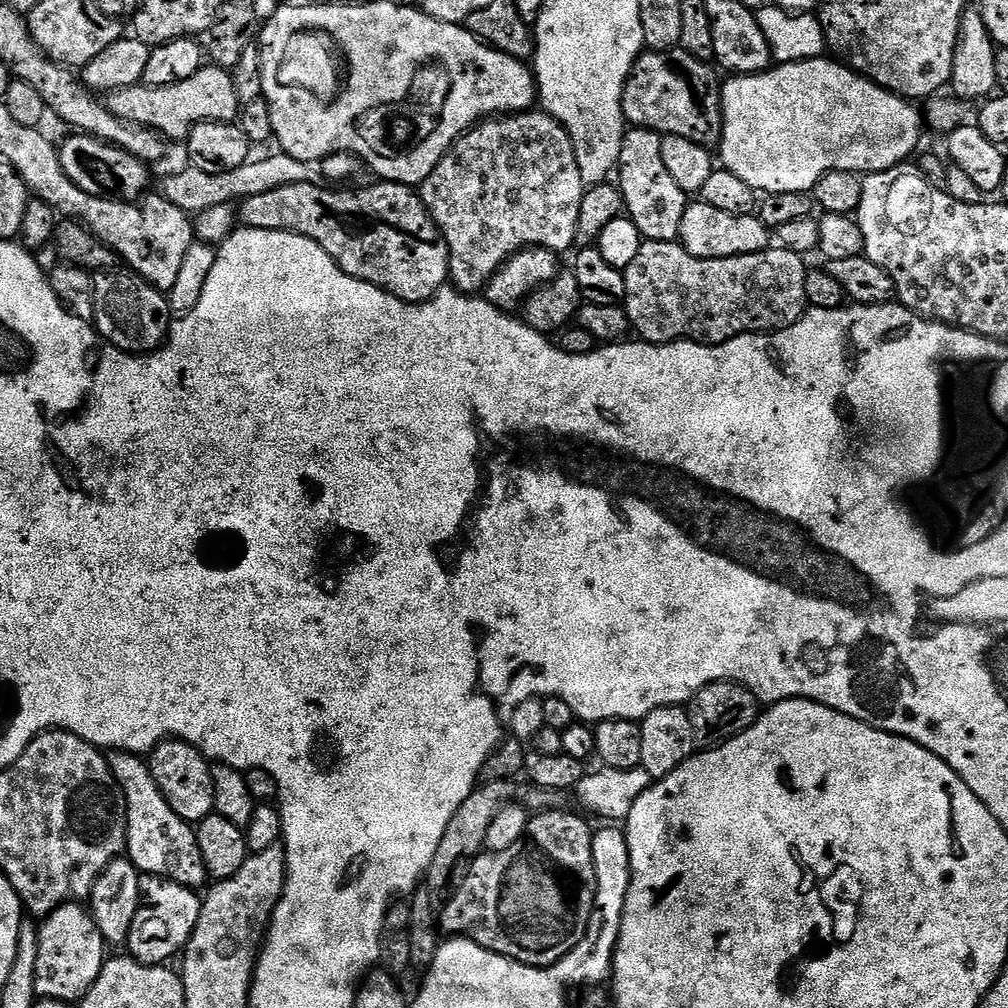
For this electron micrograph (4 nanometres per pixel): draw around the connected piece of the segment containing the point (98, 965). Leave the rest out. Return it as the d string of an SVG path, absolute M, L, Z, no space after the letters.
M73 902L58 906L49 916L43 917L38 931L38 966L34 978L36 995L45 1000L61 1000L65 1006L75 1005L83 1000L90 986L94 986L98 974L102 974L106 959L102 930L98 930L95 918L83 903Z

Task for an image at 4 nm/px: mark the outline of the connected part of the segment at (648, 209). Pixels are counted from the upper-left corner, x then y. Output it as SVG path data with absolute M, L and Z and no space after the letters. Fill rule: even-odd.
M635 126L625 131L618 165L619 176L618 189L623 196L626 215L634 222L634 226L638 226L644 239L679 241L682 214L686 214L690 196L682 190L682 186L678 186L678 182L674 182L670 170L666 170L666 162L662 162L661 133Z

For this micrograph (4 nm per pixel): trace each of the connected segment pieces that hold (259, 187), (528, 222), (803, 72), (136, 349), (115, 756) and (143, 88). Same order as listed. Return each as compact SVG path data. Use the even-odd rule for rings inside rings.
M277 151L275 155L264 156L261 160L249 159L247 164L238 166L238 170L228 170L226 174L206 174L206 170L184 166L181 172L165 178L162 195L165 200L178 206L178 210L189 214L199 214L214 206L235 205L247 196L267 194L269 190L278 190L278 186L321 183L321 169L315 163L290 158L282 151Z
M529 110L481 120L452 145L452 148L442 158L442 162L434 166L434 174L430 174L430 178L426 178L424 183L419 185L418 191L426 210L434 218L448 247L448 274L451 287L465 294L480 294L487 287L490 278L514 253L524 248L549 248L551 252L564 254L568 247L571 249L575 245L575 231L578 230L578 216L586 185L582 182L582 173L578 171L578 158L574 158L574 142L570 142L570 134L566 134L564 127L549 112Z
M817 58L814 60L799 60L793 64L776 64L766 72L756 72L752 76L733 75L725 79L722 84L722 103L724 106L724 129L720 135L718 145L718 160L730 174L738 174L746 186L756 189L757 193L790 194L791 192L811 193L818 186L818 182L831 172L854 172L867 174L869 172L885 172L905 163L908 156L920 144L920 124L922 128L922 112L915 103L909 102L902 96L895 96L885 88L879 88L873 80L852 71L847 64L839 59Z
M131 270L97 272L92 277L94 286L94 327L109 344L120 352L143 356L163 346L172 327L174 313L168 297L146 278Z
M115 750L109 751L106 759L126 802L127 859L141 874L161 876L193 890L203 889L204 879L210 875L204 868L193 825L174 814L147 763L135 752Z
M202 66L198 74L186 78L186 82L174 82L174 86L152 88L141 82L129 88L119 88L117 92L107 93L106 106L118 118L152 128L168 142L187 141L192 127L202 122L213 120L226 124L235 121L242 107L238 94L234 94L231 71L215 66Z

